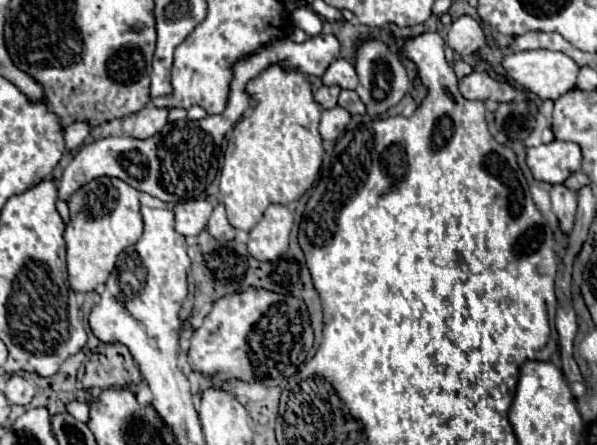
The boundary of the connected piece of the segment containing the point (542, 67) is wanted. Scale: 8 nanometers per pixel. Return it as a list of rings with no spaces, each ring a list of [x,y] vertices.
[[[548,49],[510,53],[502,59],[502,67],[504,67],[506,75],[510,79],[514,79],[520,87],[538,95],[540,99],[552,99],[552,101],[576,87],[576,75],[580,69],[568,55],[558,53],[558,51],[548,51]]]

